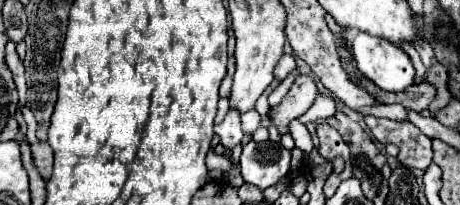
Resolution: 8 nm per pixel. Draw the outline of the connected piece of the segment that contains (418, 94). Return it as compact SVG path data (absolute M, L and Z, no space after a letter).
M361 81L361 87L365 87L371 95L375 95L377 101L381 103L399 103L403 107L411 107L415 111L423 111L429 107L429 103L433 101L433 97L437 95L437 89L431 83L421 83L421 85L411 85L411 89L401 91L401 93L387 93L377 89L373 83Z

